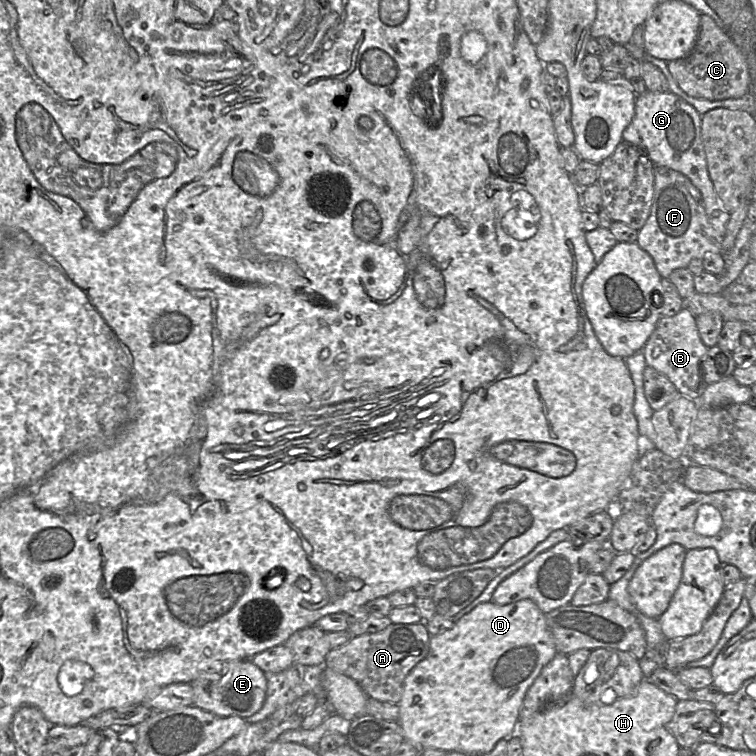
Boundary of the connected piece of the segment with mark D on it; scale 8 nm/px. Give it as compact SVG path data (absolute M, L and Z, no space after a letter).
M523 599L507 605L498 605L493 602L484 602L476 606L471 612L464 615L454 626L442 634L431 636L429 653L407 675L404 680L402 698L398 704L400 716L398 723L401 726L405 740L419 750L426 748L445 750L447 752L462 752L465 754L485 754L491 751L501 739L508 742L518 728L518 714L524 697L543 667L557 654L554 638L547 626L546 614L530 599Z

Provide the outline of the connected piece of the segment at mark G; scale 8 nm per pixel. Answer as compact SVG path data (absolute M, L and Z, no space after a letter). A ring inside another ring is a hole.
M646 90L636 96L635 114L623 131L623 140L642 148L654 165L666 166L688 177L701 193L710 224L724 237L731 213L725 210L708 174L701 118L693 106L671 91L659 93Z

